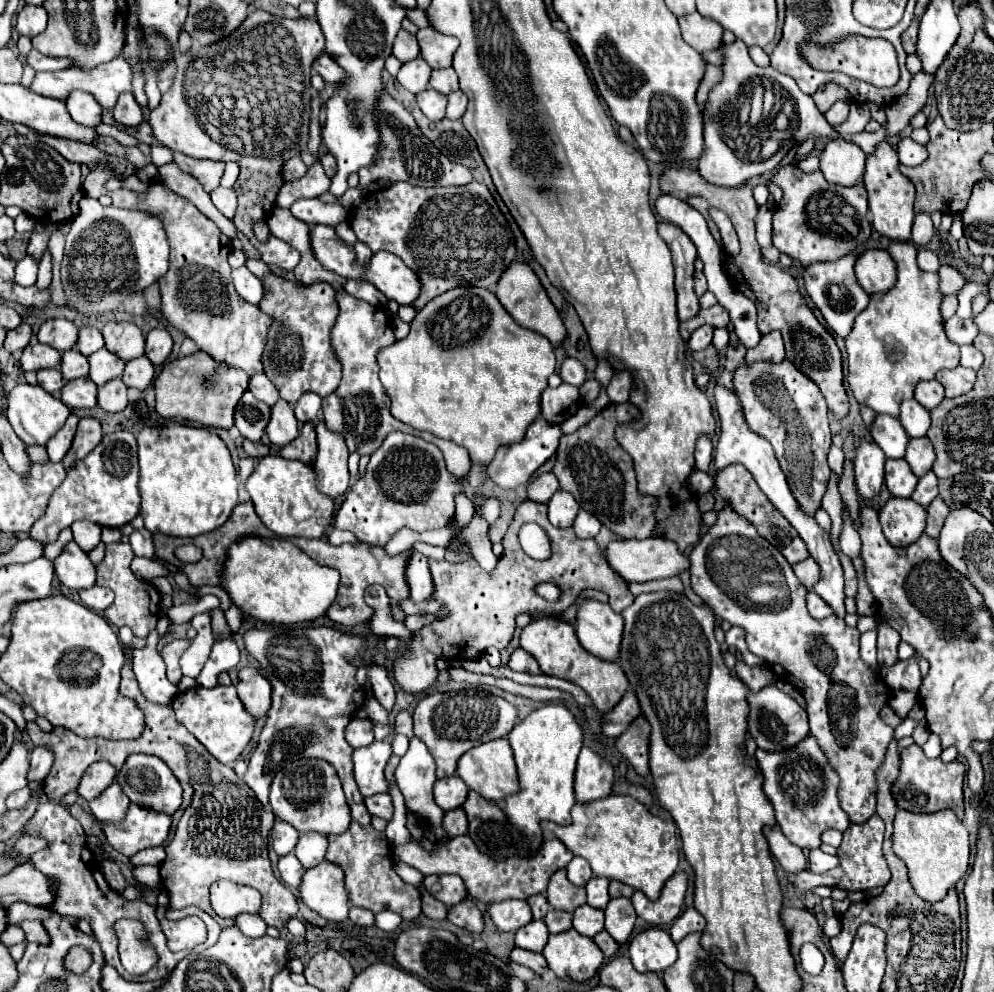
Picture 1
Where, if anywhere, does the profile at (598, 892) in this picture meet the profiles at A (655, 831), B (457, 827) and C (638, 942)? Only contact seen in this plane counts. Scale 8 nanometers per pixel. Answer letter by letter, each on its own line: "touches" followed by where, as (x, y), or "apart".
A: touches (602, 877)
B: apart
C: apart

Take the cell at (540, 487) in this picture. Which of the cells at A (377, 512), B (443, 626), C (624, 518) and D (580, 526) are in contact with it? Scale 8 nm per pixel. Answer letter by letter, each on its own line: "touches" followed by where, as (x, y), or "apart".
A: apart
B: touches (537, 501)
C: touches (556, 479)
D: apart

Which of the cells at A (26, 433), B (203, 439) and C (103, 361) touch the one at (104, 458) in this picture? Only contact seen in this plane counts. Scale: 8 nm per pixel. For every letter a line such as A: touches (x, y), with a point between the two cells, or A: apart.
A: apart
B: touches (139, 474)
C: apart

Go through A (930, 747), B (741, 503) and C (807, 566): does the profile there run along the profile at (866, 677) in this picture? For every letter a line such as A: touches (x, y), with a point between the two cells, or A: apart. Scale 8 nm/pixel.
A: apart
B: touches (760, 534)
C: touches (798, 578)

